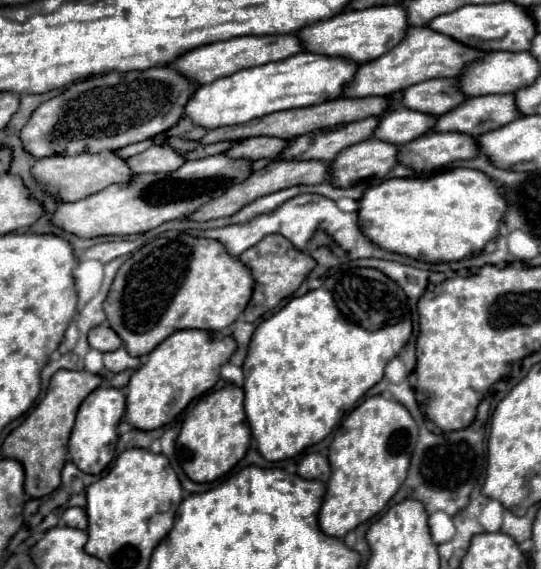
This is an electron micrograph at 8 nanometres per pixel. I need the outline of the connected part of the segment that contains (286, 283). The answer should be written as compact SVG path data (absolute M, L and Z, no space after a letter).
M270 234L266 238L262 238L256 246L248 248L246 252L242 252L238 256L238 260L252 272L252 278L254 278L254 292L252 292L252 298L242 314L242 320L246 322L256 322L258 318L262 318L266 312L274 310L284 298L288 298L294 290L298 290L298 286L302 284L302 280L306 278L306 274L314 268L314 260L296 250L292 246L292 242L280 234Z

